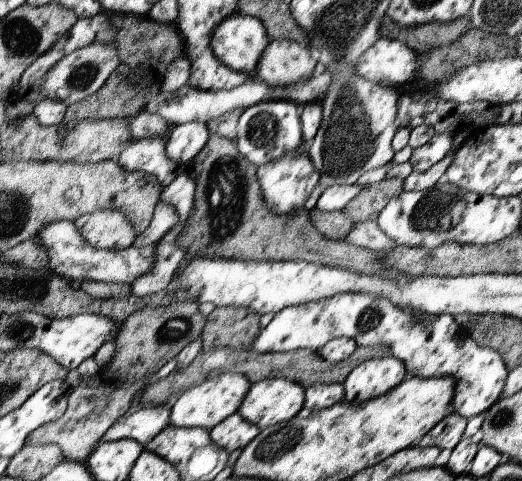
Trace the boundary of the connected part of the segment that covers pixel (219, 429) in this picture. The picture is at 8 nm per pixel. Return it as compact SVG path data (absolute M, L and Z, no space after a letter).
M236 412L217 424L210 431L210 436L218 447L234 455L248 446L260 431L256 424L244 420L244 417Z

